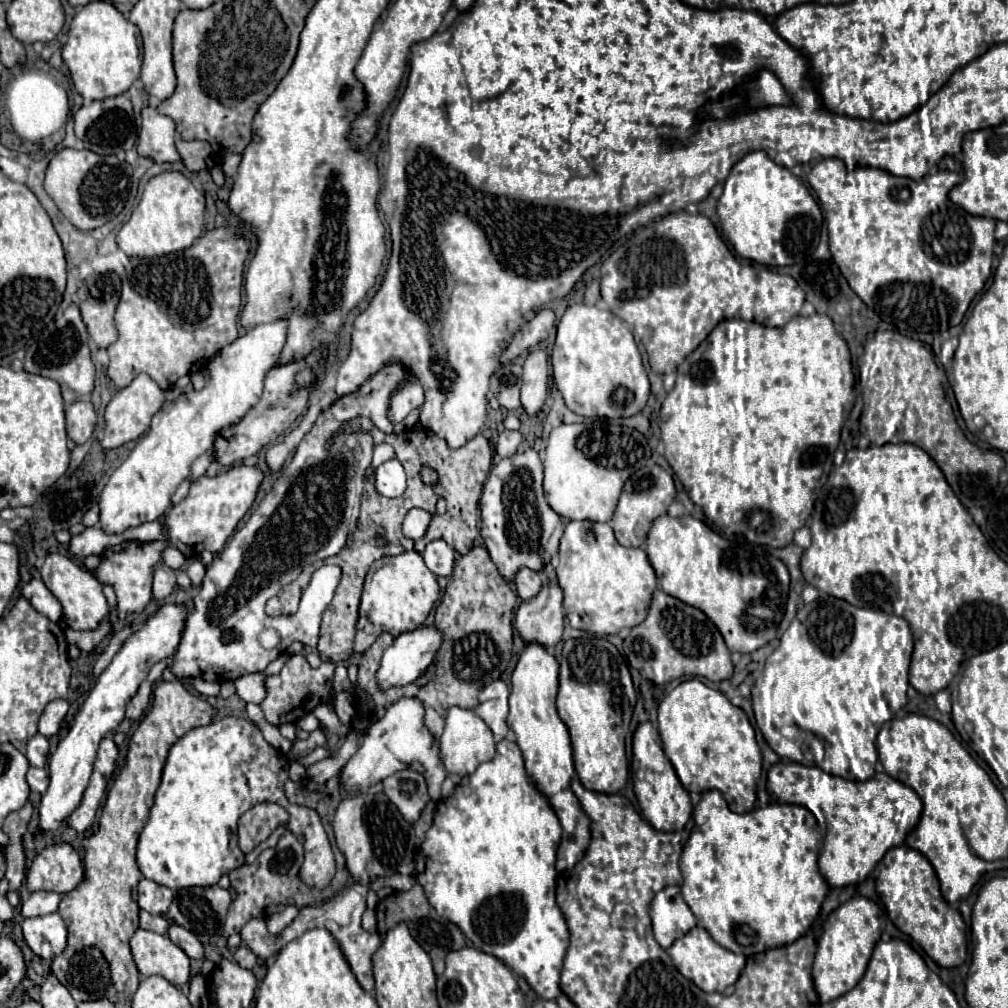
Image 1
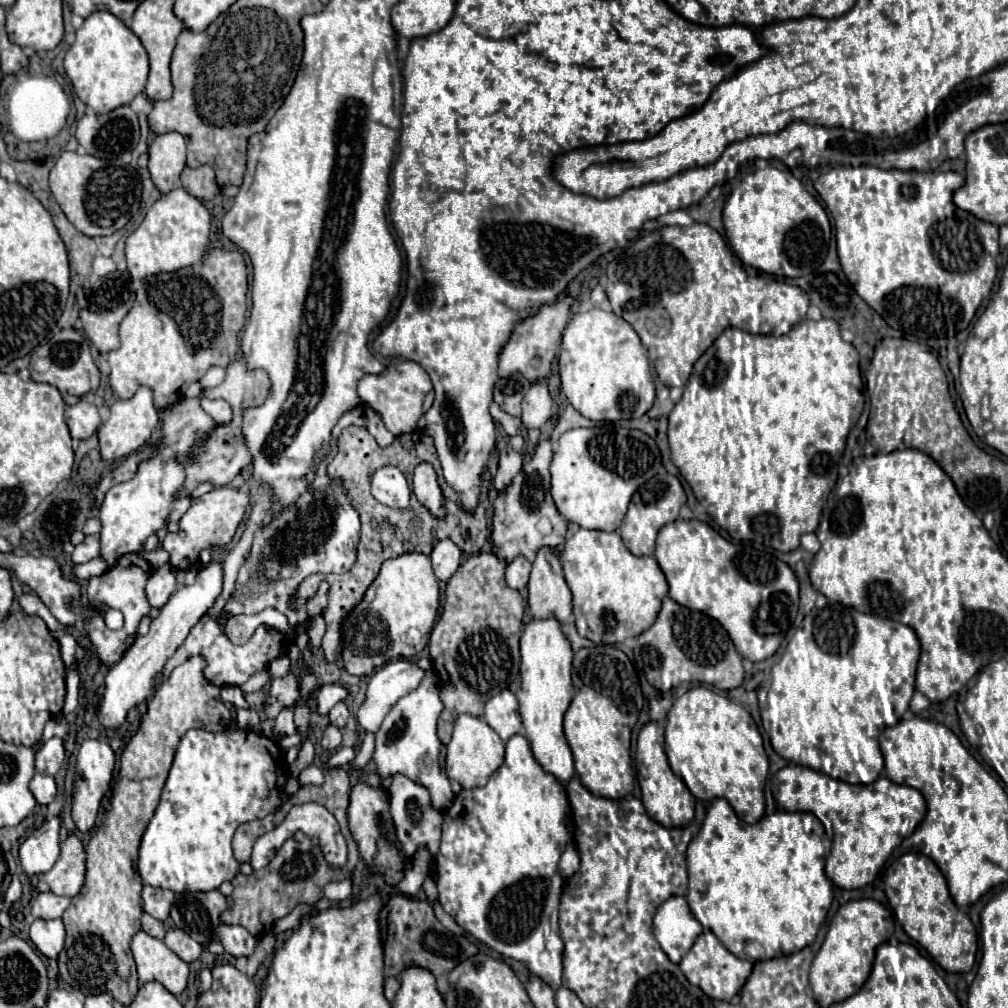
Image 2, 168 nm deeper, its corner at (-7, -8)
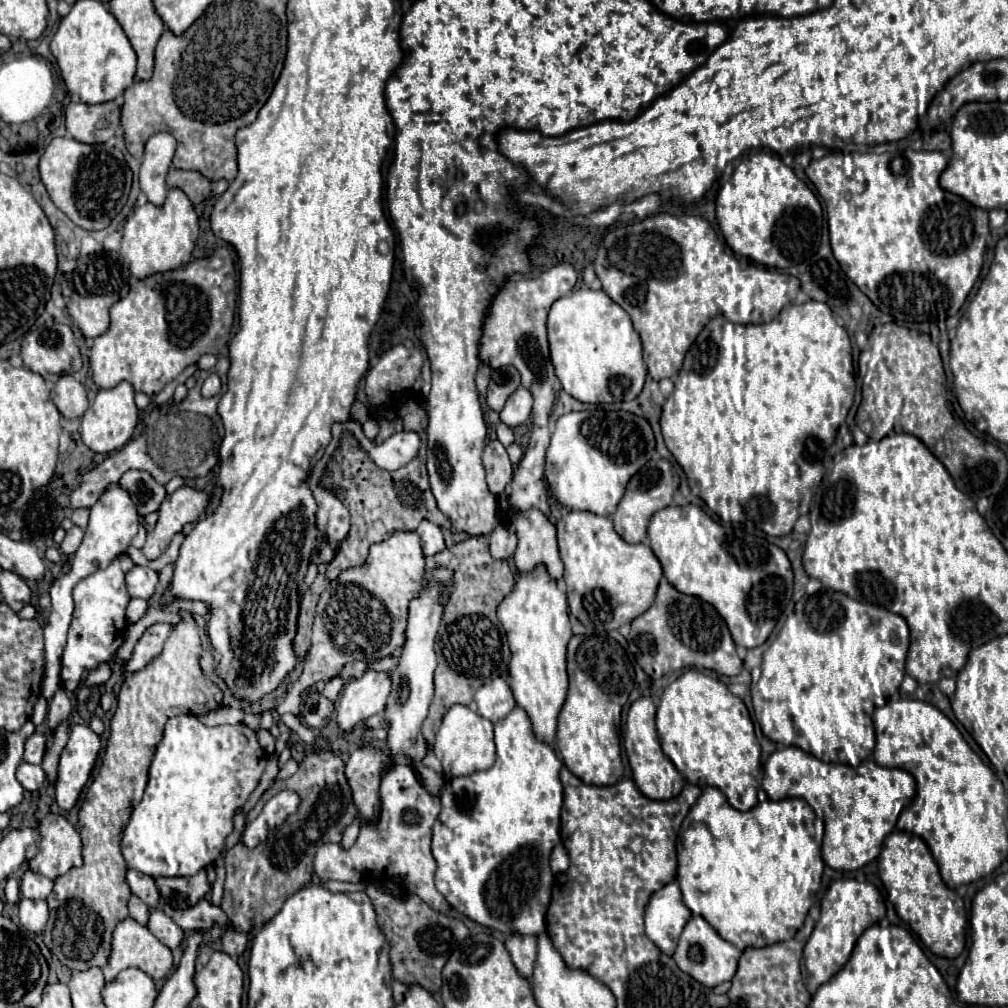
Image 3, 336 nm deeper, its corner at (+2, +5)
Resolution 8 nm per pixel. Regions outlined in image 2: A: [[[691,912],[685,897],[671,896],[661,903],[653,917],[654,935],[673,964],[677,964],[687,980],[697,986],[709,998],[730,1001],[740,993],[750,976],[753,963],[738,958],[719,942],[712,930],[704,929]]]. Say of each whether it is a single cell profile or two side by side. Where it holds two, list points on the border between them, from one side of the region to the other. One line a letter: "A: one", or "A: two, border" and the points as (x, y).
A: two, border (703, 928), (680, 959), (678, 965)

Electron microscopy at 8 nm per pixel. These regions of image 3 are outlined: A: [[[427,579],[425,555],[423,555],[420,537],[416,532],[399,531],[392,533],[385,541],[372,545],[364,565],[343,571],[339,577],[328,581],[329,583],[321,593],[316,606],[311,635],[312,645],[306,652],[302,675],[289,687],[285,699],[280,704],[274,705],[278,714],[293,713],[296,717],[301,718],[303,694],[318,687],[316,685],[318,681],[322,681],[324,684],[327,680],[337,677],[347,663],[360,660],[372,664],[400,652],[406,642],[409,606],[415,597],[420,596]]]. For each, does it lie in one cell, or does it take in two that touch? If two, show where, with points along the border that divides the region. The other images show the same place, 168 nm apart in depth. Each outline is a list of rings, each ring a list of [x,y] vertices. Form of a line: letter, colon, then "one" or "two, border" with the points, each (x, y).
A: one

